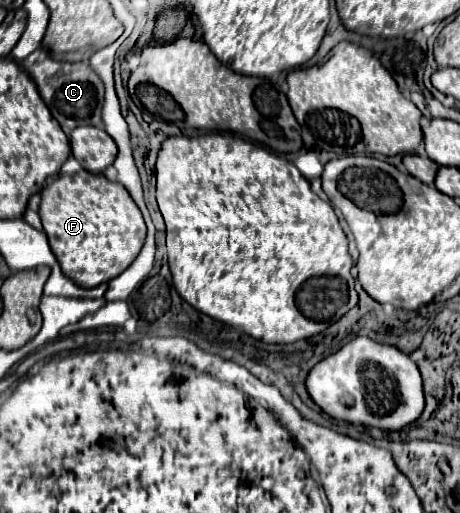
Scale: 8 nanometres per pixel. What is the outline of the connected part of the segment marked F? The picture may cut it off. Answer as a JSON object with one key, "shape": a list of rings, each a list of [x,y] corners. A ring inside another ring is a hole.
{"shape":[[[87,170],[71,176],[61,174],[45,186],[39,216],[63,274],[81,288],[95,288],[119,276],[137,258],[145,238],[143,216],[127,190],[119,182]]]}

